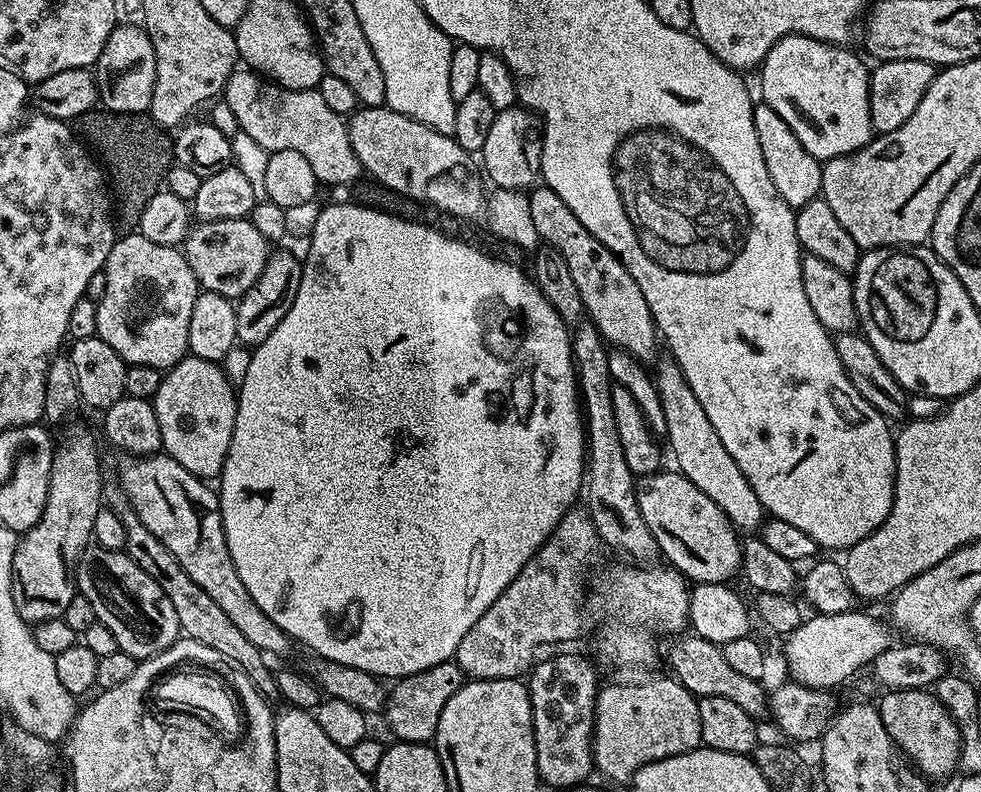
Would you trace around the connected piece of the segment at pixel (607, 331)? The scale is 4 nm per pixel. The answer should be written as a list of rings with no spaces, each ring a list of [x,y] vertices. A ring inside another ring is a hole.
[[[546,186],[533,187],[528,192],[528,201],[530,202],[530,215],[534,221],[534,230],[538,230],[541,241],[547,247],[558,250],[558,254],[562,254],[570,270],[570,278],[574,278],[574,286],[578,286],[578,294],[582,294],[587,319],[591,320],[600,331],[600,337],[603,338],[605,345],[628,352],[641,362],[647,361],[647,356],[655,357],[657,355],[655,354],[656,340],[658,344],[656,323],[650,314],[650,306],[646,306],[646,298],[642,298],[642,290],[638,290],[638,282],[630,278],[630,270],[626,270],[626,266],[622,266],[617,256],[602,242],[598,242],[598,238],[594,238],[594,234],[590,234],[590,230],[586,230],[586,226],[582,226],[578,218],[574,218],[574,210],[570,210],[570,206],[566,206],[566,202],[562,202],[562,198],[554,194],[554,190]]]

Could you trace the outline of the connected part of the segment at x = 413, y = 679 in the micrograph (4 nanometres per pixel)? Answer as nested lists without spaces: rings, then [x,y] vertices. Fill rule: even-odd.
[[[454,662],[430,666],[430,670],[422,670],[413,676],[397,679],[391,685],[382,709],[382,716],[388,719],[388,728],[395,739],[409,744],[422,744],[431,741],[436,735],[438,718],[442,718],[442,709],[450,702],[450,694],[459,690],[465,683],[464,671]]]

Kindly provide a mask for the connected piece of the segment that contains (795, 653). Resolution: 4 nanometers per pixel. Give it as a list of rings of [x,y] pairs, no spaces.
[[[853,610],[842,614],[809,615],[793,632],[788,633],[784,644],[784,660],[793,681],[807,688],[836,690],[859,668],[867,669],[882,654],[882,650],[892,647],[894,632],[887,623],[868,612]]]

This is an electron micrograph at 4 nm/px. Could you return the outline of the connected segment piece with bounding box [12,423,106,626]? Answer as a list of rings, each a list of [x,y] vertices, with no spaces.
[[[71,424],[63,429],[64,437],[58,440],[52,454],[46,510],[36,525],[17,539],[14,550],[14,606],[29,626],[61,619],[70,598],[78,594],[74,575],[76,561],[80,559],[81,552],[89,547],[94,518],[105,503],[106,479],[100,469],[100,452],[96,449],[96,440],[86,425]]]

